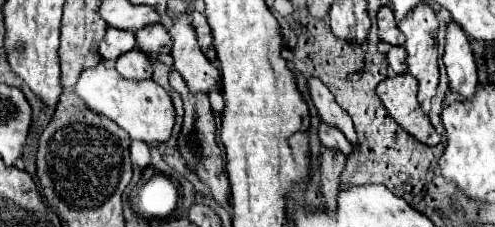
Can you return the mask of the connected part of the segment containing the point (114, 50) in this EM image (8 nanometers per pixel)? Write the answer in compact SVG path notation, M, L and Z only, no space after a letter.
M109 27L103 41L99 43L99 53L103 55L103 59L111 59L115 61L119 55L135 49L135 33L133 31L119 31Z

